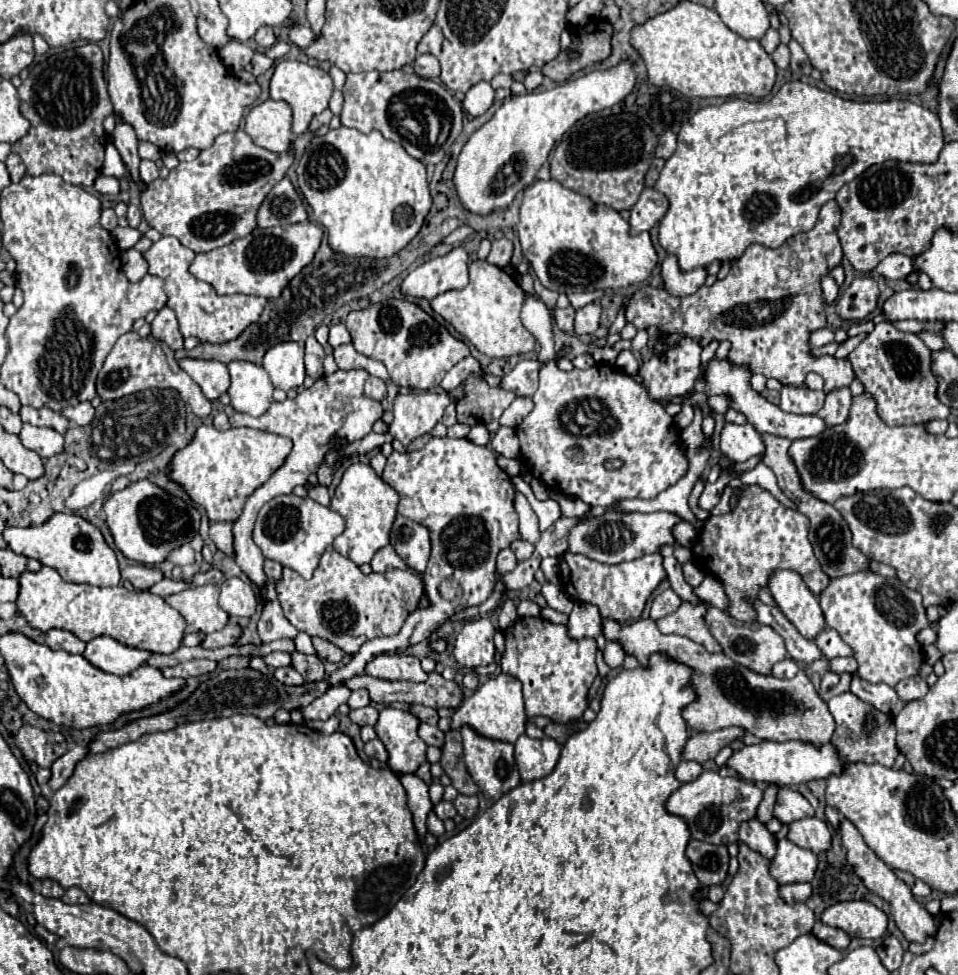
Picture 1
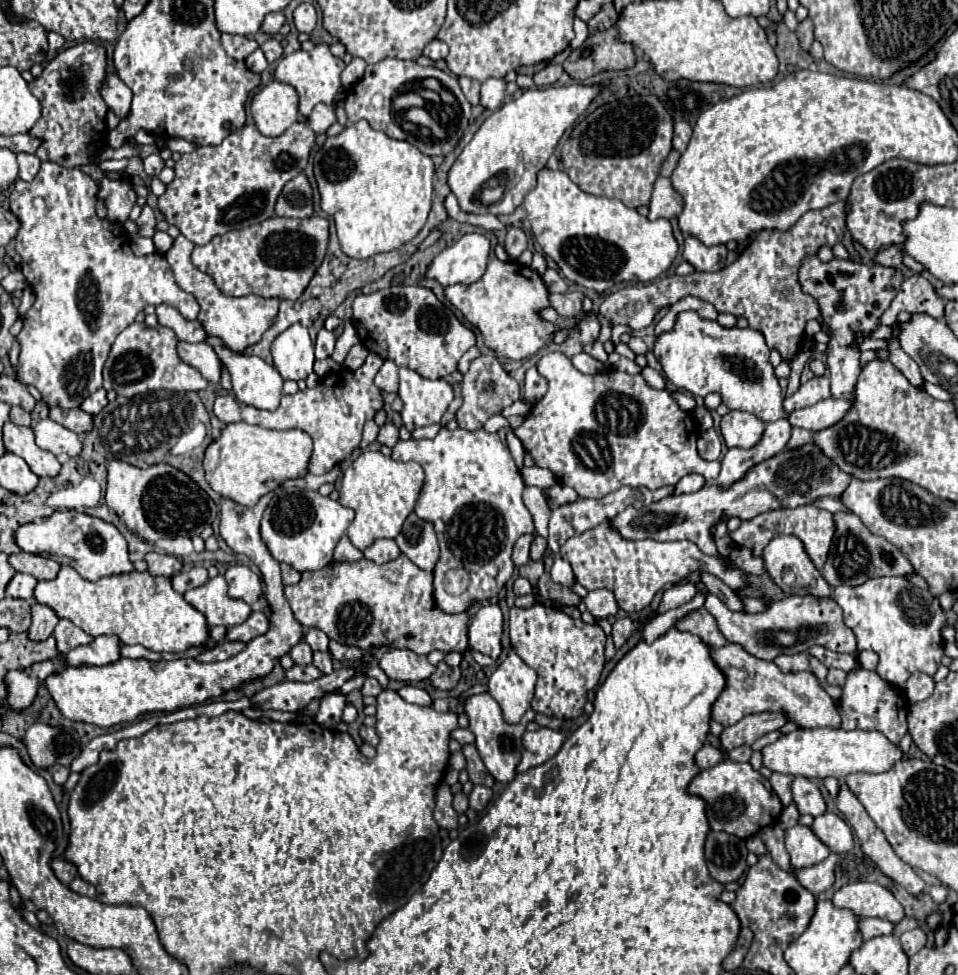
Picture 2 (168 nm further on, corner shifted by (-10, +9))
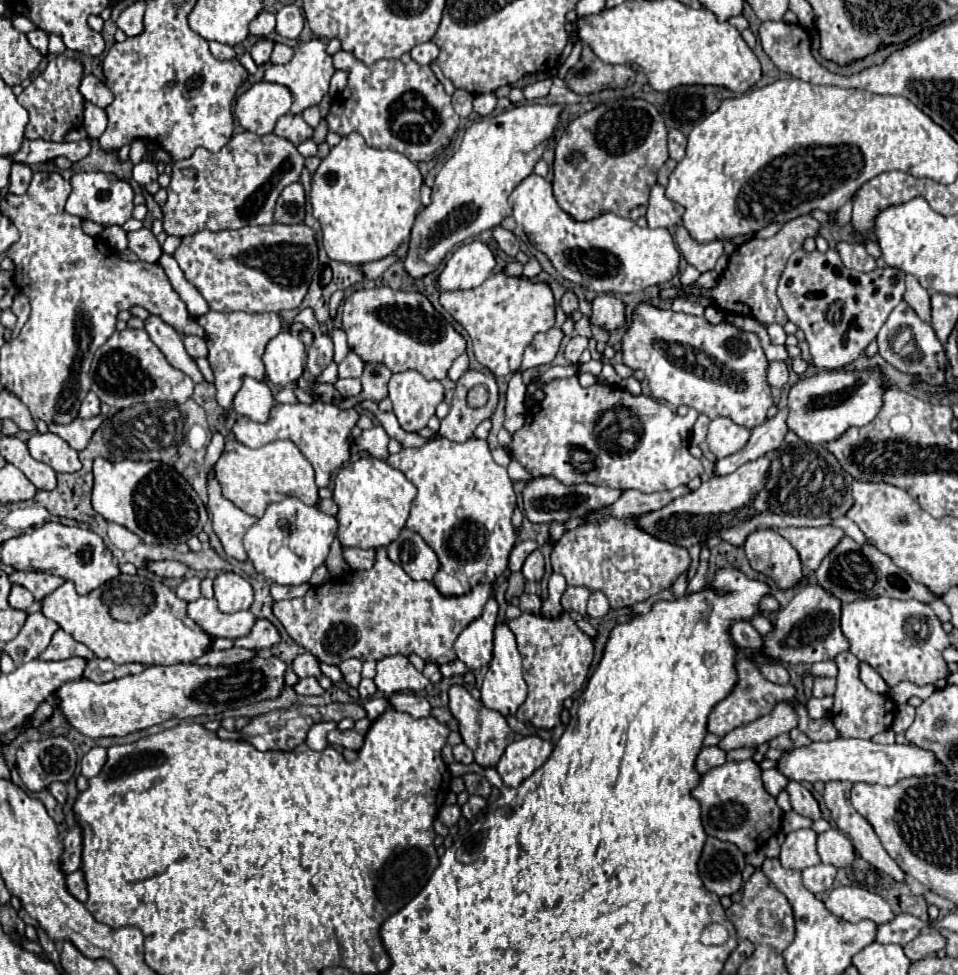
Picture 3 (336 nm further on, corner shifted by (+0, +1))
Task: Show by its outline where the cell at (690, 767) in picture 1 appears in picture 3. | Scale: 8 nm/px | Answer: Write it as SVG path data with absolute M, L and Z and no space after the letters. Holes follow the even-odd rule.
M718 746L702 748L696 758L696 770L698 774L706 774L714 766L722 766L726 762L726 752L722 752Z

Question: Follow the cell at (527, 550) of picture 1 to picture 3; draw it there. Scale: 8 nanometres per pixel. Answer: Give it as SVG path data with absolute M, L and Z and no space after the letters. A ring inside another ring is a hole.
M534 550L526 558L526 562L522 566L522 574L526 580L540 580L544 576L544 558L542 558L540 550Z

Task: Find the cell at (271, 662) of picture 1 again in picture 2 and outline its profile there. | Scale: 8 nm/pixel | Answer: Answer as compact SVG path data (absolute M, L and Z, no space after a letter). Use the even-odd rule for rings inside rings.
M298 642L292 652L290 652L292 660L296 664L312 664L312 648L306 642Z

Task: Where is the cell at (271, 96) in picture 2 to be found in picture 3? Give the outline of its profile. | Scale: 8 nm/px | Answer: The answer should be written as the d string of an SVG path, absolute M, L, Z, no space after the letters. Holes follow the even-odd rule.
M258 82L246 90L236 102L236 118L240 126L258 136L274 132L280 116L286 116L292 104L292 94L286 86Z

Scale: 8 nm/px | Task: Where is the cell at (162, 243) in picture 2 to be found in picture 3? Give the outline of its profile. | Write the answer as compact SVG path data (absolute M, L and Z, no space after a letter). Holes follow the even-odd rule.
M162 252L158 264L164 268L168 280L172 282L172 288L174 288L174 290L180 294L180 298L186 302L188 312L192 314L192 318L206 314L206 312L208 312L208 304L204 302L202 294L184 278L184 274L182 274L182 270L178 268L178 262L174 260L174 256Z

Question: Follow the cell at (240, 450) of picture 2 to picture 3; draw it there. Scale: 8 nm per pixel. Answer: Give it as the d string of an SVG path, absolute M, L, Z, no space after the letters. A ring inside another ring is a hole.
M228 440L220 460L214 464L214 476L222 486L222 496L236 504L250 516L260 518L268 504L280 502L288 496L300 498L304 504L318 502L318 488L314 484L314 468L298 446L290 440L276 440L260 448L248 448L238 440Z

